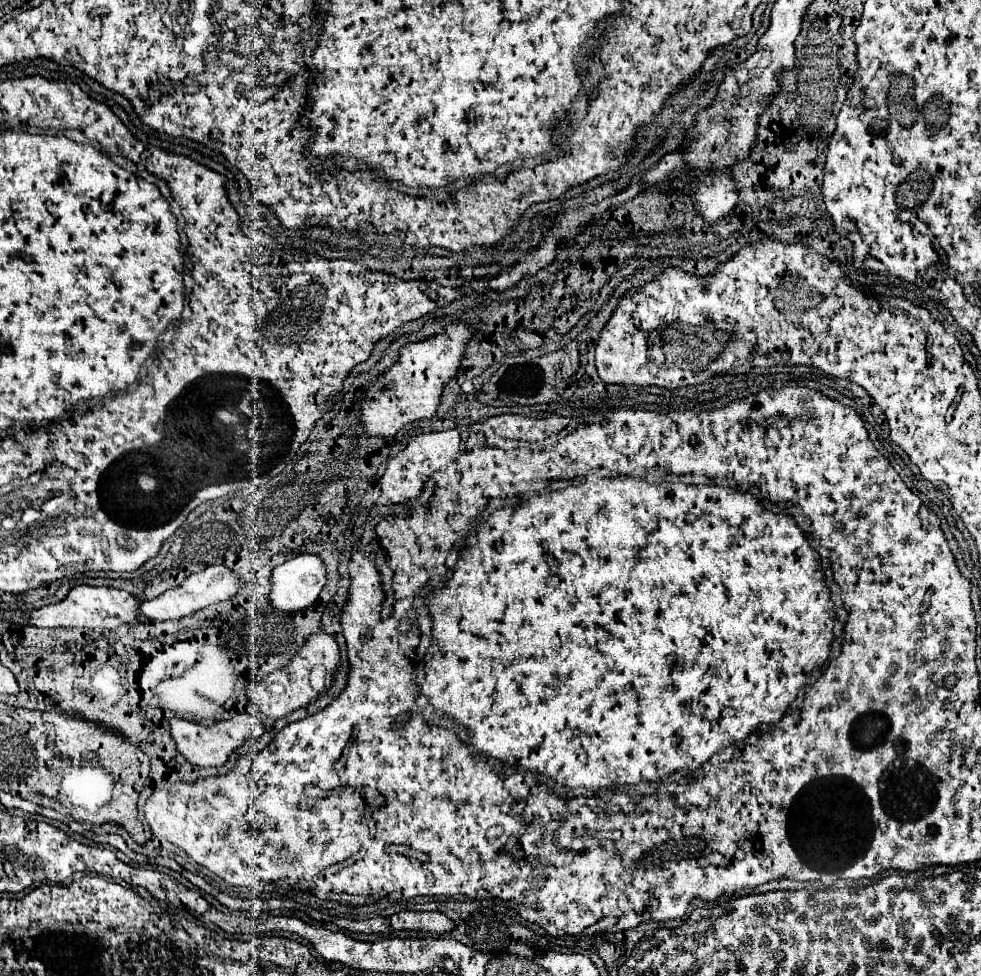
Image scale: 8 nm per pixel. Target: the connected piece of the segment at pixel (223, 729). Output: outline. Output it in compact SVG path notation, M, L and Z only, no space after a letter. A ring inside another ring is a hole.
M242 712L242 714L236 714L234 718L230 718L228 722L216 722L212 726L194 724L188 720L174 718L170 722L170 732L176 742L176 748L180 750L180 754L184 754L184 758L188 762L192 762L196 766L224 766L232 752L236 752L248 740L258 740L266 732L266 726L264 726L264 722L254 718L252 714Z

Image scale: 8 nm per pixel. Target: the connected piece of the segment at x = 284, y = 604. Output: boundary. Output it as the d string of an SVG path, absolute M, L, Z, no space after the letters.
M300 554L272 572L268 600L278 610L304 610L312 606L326 584L326 566L316 554Z

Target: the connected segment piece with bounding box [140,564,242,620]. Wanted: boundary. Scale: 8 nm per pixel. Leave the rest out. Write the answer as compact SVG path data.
M222 564L220 566L208 566L202 572L196 572L196 574L188 576L182 586L166 590L162 596L144 602L140 608L142 608L142 614L150 620L178 620L178 618L194 614L202 608L208 608L210 604L234 598L238 594L240 586L242 586L242 578L234 570L230 570Z

